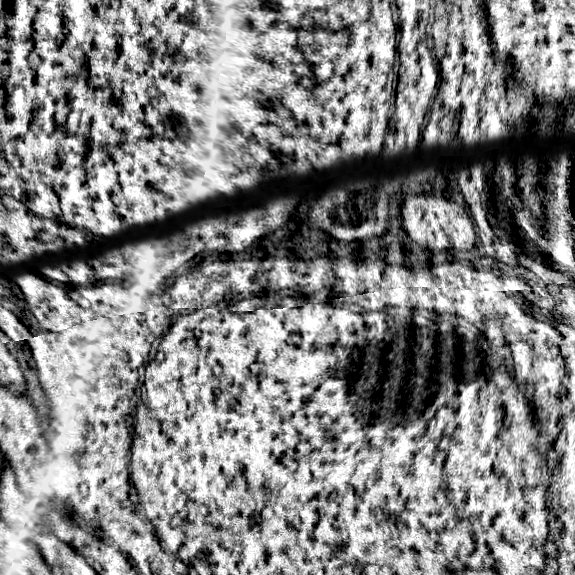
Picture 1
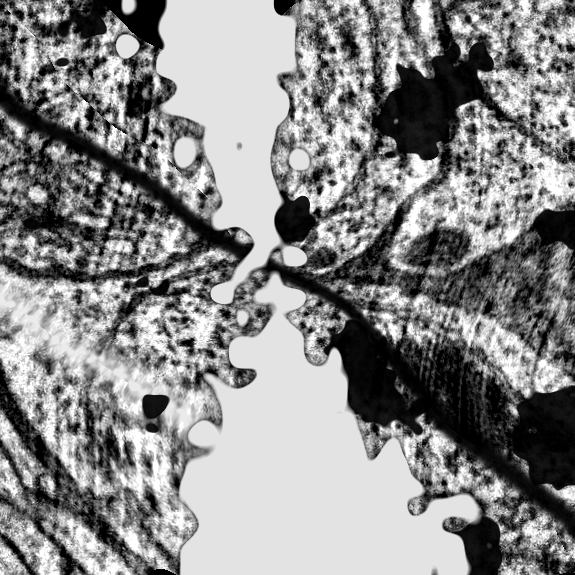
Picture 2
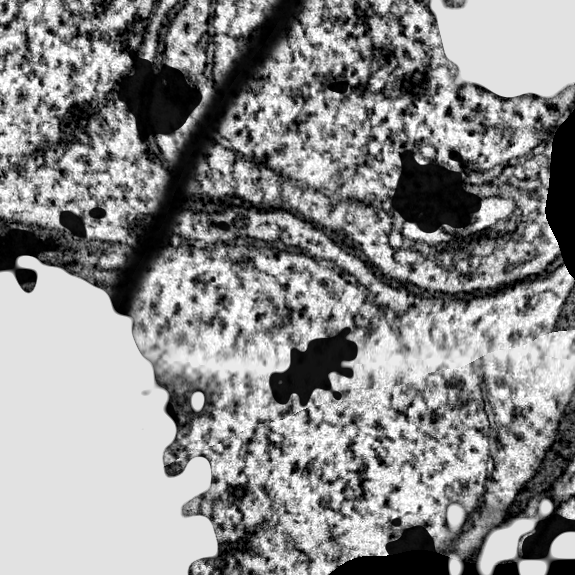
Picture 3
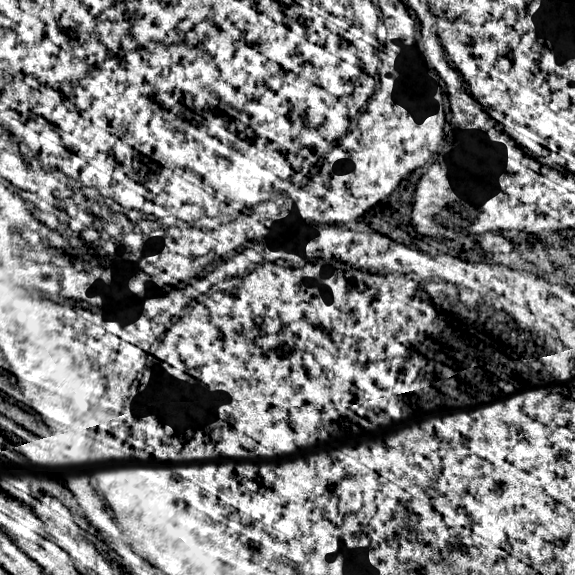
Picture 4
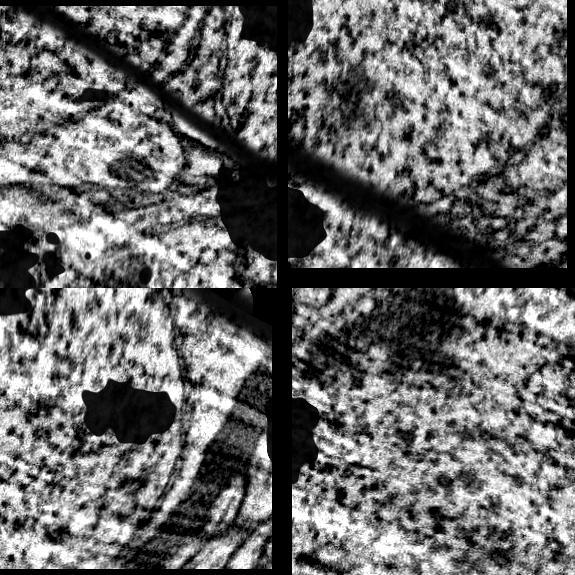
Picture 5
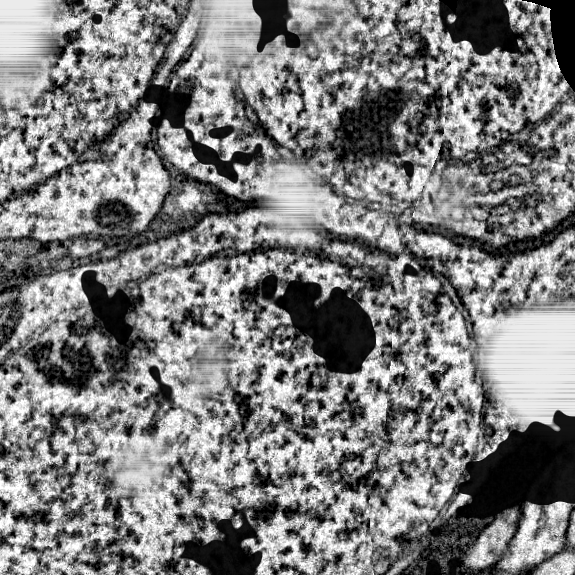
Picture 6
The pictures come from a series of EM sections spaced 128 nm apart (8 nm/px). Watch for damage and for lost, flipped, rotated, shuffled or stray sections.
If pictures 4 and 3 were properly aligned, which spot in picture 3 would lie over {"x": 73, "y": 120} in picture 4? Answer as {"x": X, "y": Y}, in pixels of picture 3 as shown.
{"x": 483, "y": 103}

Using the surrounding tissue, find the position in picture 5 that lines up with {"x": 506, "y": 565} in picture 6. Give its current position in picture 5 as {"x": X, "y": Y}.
{"x": 219, "y": 561}

